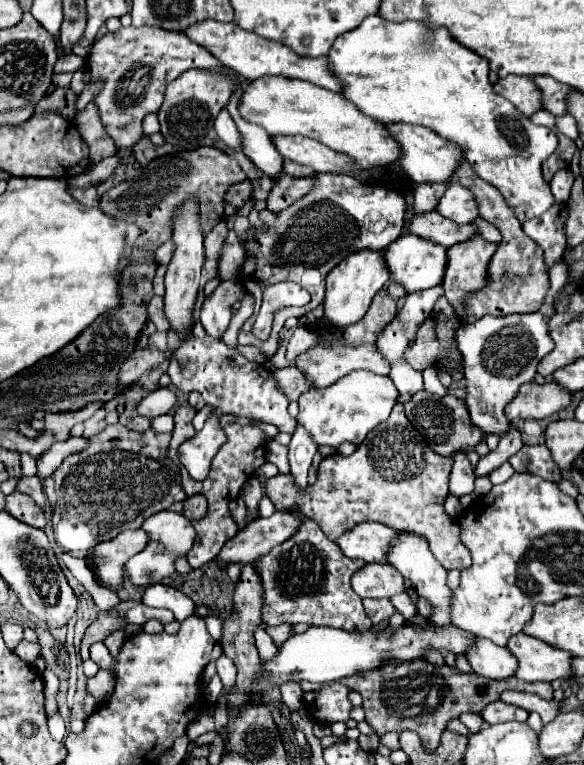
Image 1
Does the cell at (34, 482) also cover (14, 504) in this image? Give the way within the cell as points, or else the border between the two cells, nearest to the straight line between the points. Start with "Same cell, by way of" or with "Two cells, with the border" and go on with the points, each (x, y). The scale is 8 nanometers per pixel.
Two cells, with the border (16, 491), (30, 496), (36, 503), (36, 506), (44, 512)

